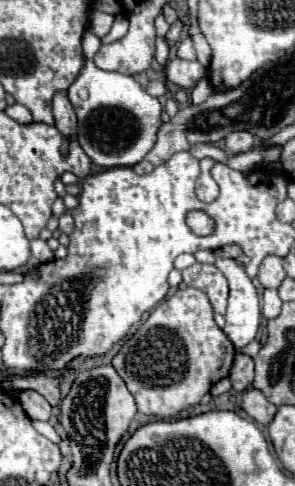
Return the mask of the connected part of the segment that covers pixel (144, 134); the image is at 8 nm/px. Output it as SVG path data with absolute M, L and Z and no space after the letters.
M87 30L83 36L85 68L67 90L69 102L79 118L79 130L87 132L89 128L89 148L83 150L95 164L103 168L135 166L155 144L155 136L161 126L161 104L157 98L149 96L133 80L133 76L99 70L93 64L97 46L101 46L99 38Z

